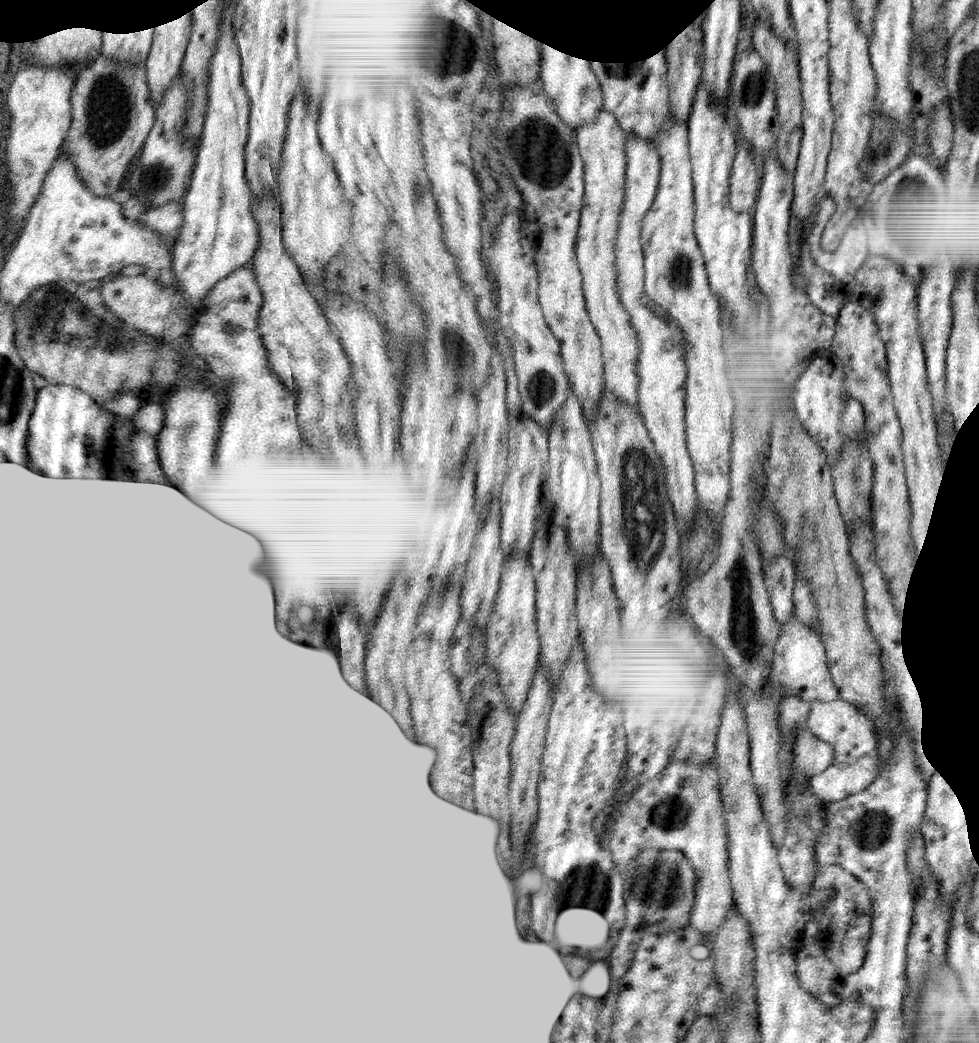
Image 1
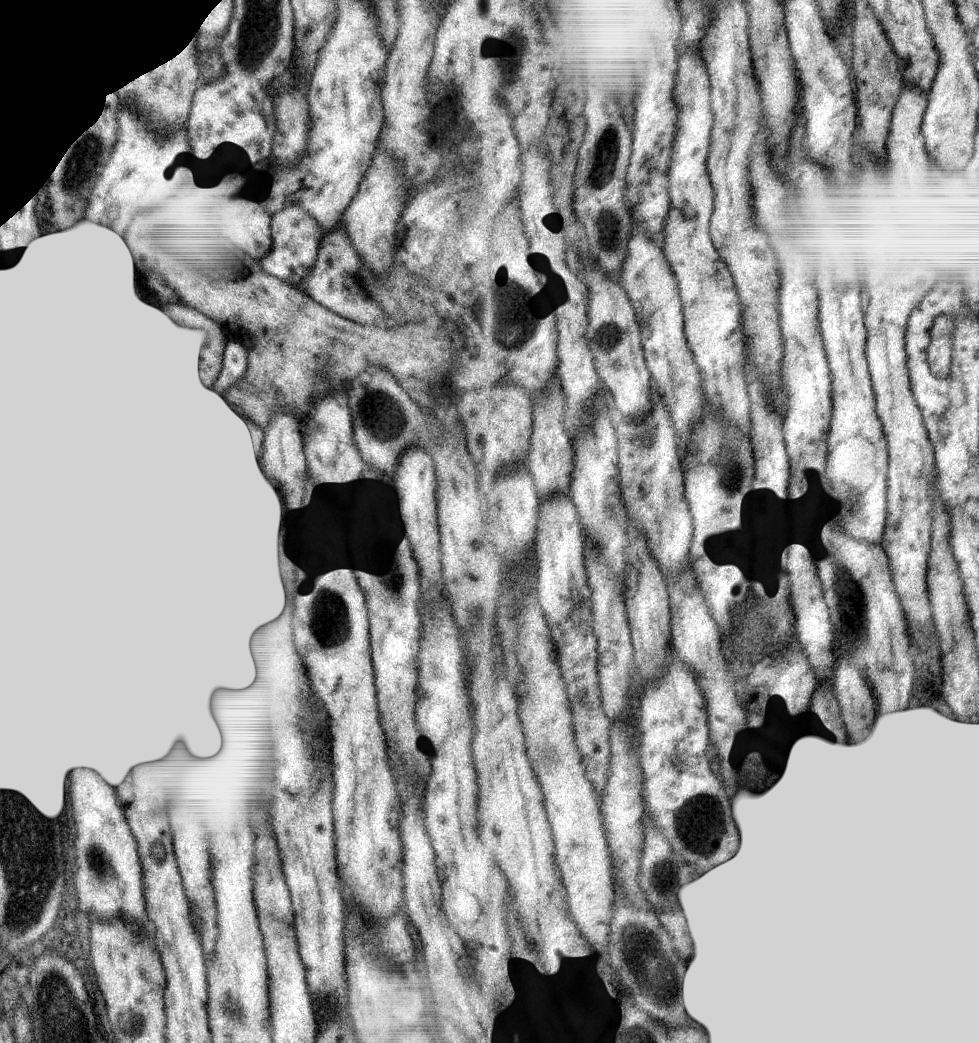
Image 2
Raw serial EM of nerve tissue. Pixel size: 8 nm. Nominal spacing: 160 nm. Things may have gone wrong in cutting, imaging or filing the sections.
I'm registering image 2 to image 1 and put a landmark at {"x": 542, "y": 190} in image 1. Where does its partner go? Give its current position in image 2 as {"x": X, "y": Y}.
{"x": 615, "y": 119}

